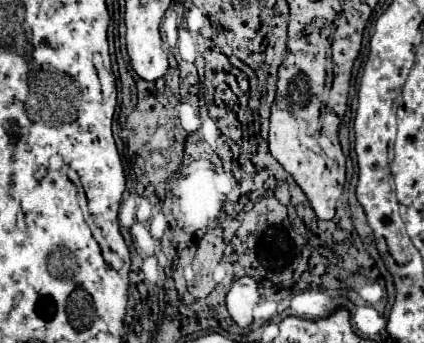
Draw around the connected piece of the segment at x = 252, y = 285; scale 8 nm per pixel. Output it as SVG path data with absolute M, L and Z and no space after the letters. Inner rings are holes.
M241 277L227 293L227 309L239 327L249 327L253 309L259 303L259 287L251 277Z

